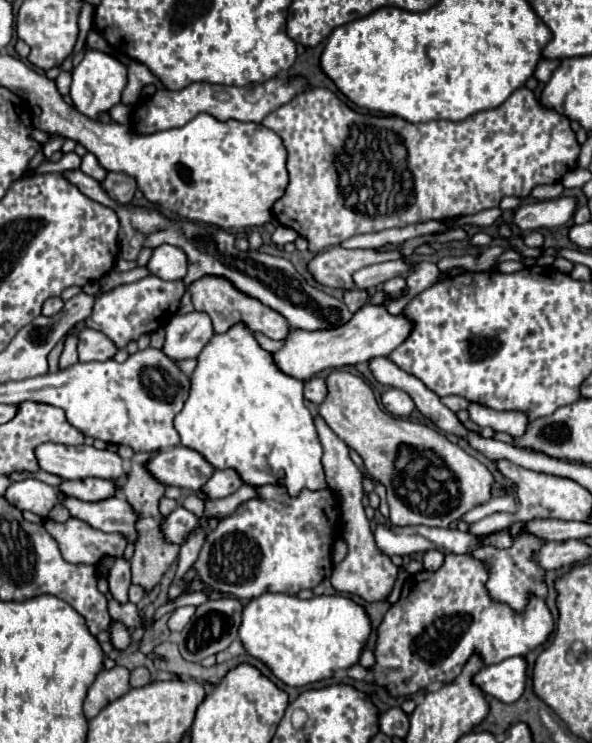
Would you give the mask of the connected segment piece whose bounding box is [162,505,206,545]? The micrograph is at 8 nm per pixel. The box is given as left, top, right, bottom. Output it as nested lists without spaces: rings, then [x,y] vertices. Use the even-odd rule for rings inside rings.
[[[178,505],[178,507],[164,519],[162,529],[164,529],[168,541],[174,541],[174,543],[180,545],[180,543],[186,539],[186,535],[190,535],[192,529],[194,529],[198,523],[206,529],[206,519],[204,519],[204,517],[198,519],[198,517],[194,517],[194,513],[186,511],[182,505]]]

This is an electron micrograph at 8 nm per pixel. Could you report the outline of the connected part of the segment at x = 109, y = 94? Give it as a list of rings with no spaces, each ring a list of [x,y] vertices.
[[[88,49],[84,59],[74,67],[70,97],[80,113],[90,119],[98,119],[98,113],[106,113],[110,107],[120,103],[120,95],[126,87],[126,67],[112,55],[96,49]]]

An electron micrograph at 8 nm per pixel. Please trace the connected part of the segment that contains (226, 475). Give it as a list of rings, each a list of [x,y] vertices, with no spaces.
[[[216,469],[214,475],[210,477],[210,481],[202,487],[202,491],[210,497],[210,499],[222,499],[232,495],[234,491],[238,491],[238,487],[244,481],[240,479],[240,475],[234,469]]]

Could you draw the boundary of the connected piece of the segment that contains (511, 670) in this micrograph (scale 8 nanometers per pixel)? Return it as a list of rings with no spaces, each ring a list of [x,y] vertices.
[[[510,657],[502,663],[484,667],[474,677],[474,683],[490,697],[504,703],[514,703],[526,689],[526,669],[528,663],[524,657]]]

